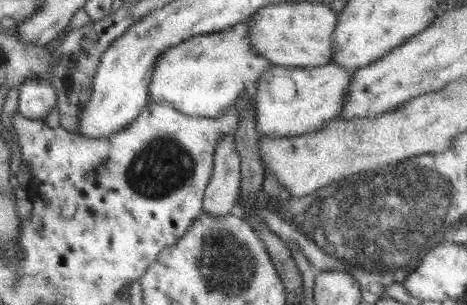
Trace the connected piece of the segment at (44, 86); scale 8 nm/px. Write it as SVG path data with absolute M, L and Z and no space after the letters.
M26 79L19 91L16 112L24 115L24 118L44 120L49 110L56 105L56 91L50 79Z

